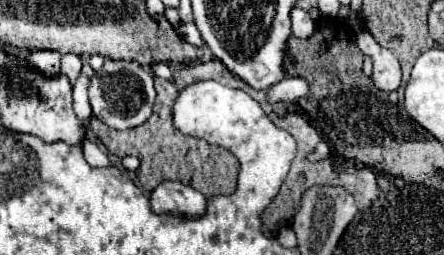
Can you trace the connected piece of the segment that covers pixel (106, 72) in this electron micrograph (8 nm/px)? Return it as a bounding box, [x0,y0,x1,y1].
[89,60,155,130]

